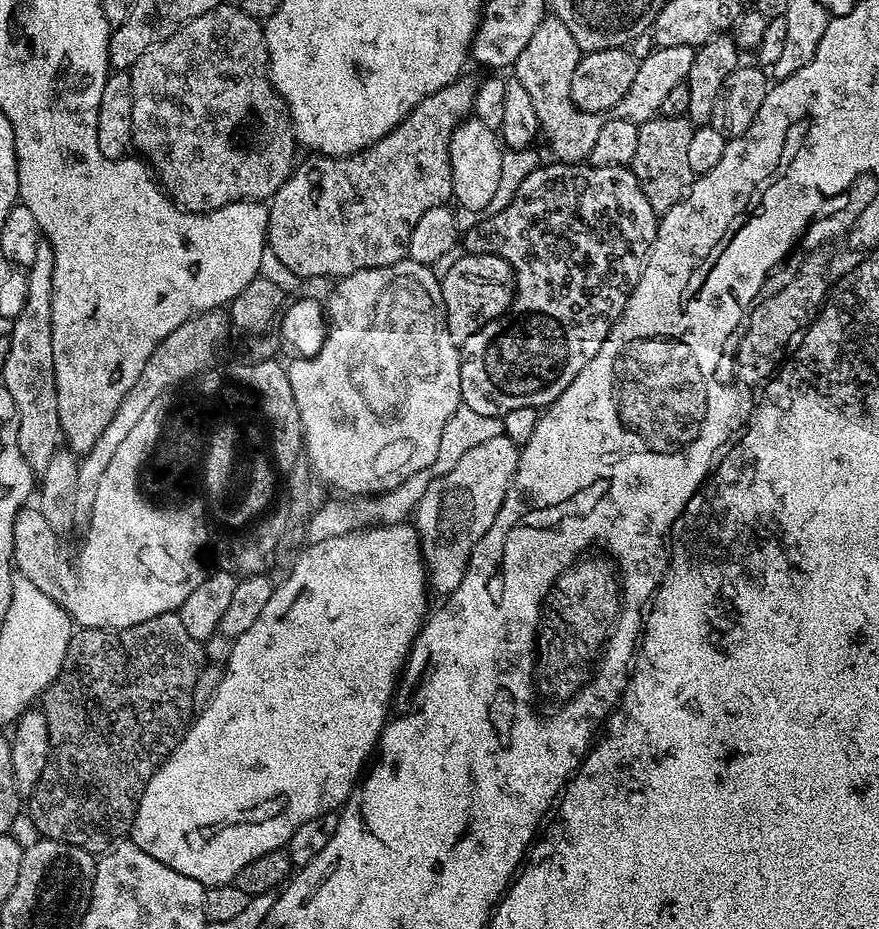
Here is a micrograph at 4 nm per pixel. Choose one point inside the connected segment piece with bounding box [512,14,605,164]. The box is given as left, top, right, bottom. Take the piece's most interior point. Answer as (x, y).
(545, 68)

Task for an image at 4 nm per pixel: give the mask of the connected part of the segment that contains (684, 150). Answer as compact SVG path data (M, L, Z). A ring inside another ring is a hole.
M658 115L640 125L638 146L634 149L634 158L630 165L646 202L658 214L670 210L692 188L694 173L690 170L689 147L693 123L687 116Z

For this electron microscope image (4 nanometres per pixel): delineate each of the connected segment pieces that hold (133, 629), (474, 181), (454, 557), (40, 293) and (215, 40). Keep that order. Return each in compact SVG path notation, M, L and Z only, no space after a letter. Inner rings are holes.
M179 611L158 614L158 618L138 622L129 628L80 628L73 631L70 646L66 646L66 658L62 662L60 676L48 687L42 697L42 711L50 734L50 754L46 762L46 770L42 770L42 778L26 800L26 812L32 816L34 826L37 827L39 835L43 839L66 842L70 846L78 846L93 854L103 854L113 844L123 841L131 833L138 802L142 798L150 778L160 769L160 765L167 760L170 753L179 746L181 738L188 733L188 725L194 719L192 702L194 682L198 682L198 674L204 667L206 667L206 661L203 643L190 638L189 632L182 626Z
M475 118L461 120L450 138L450 166L452 167L452 194L460 208L468 208L473 214L483 213L494 198L498 177L502 175L502 158L505 149L497 129L485 126Z
M509 436L490 438L479 446L473 446L467 454L462 454L454 470L433 478L426 488L426 494L422 494L414 511L414 527L420 541L420 555L428 573L428 582L435 595L437 592L440 598L446 598L451 592L458 590L458 582L462 582L466 575L466 566L470 562L474 546L478 546L482 534L486 534L486 530L494 526L494 518L498 518L498 510L502 510L502 502L508 497L508 488L512 485L519 461L520 448Z
M41 242L38 246L38 254L34 257L34 262L26 270L28 276L28 285L24 288L24 305L20 308L20 313L14 316L12 320L12 330L7 338L10 342L10 354L6 354L6 370L2 373L2 387L14 398L16 407L16 421L18 422L18 446L22 450L22 458L32 467L33 473L41 474L46 470L46 465L50 463L50 458L56 453L56 449L62 440L60 431L60 419L58 418L58 386L54 378L54 338L52 337L52 283L54 282L54 250L46 242Z
M221 2L214 10L202 14L198 18L188 20L180 25L178 31L170 34L166 42L158 42L131 69L132 85L134 86L134 126L132 127L132 148L135 149L152 169L155 179L180 208L187 212L213 212L222 206L230 206L243 200L267 201L292 175L297 163L298 145L296 132L292 129L292 115L288 112L288 103L274 90L272 80L268 77L268 51L264 37L264 24L250 18L235 3Z

